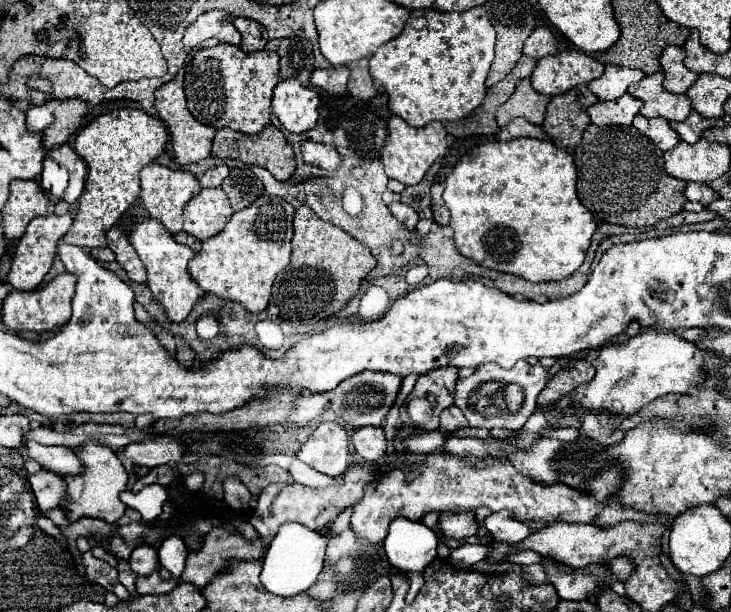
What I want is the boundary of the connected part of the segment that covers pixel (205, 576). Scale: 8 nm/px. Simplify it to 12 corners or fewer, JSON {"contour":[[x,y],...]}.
{"contour":[[213,527],[191,551],[181,581],[205,587],[229,559],[255,561],[261,539]]}

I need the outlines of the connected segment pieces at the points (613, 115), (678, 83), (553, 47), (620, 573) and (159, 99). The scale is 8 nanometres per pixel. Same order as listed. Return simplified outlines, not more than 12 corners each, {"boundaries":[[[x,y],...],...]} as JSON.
{"boundaries":[[[639,99],[599,101],[587,113],[595,125],[631,125]],[[667,47],[661,55],[663,87],[687,93],[697,73],[683,63],[683,47]],[[547,27],[529,35],[523,53],[541,59],[557,53],[557,39]],[[625,557],[611,561],[609,571],[621,581],[627,579],[627,573],[633,571],[631,561]],[[183,75],[155,91],[179,165],[211,155],[213,127],[187,109]]]}

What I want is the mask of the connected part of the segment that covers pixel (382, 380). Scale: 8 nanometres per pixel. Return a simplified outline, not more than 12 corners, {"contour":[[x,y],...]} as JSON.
{"contour":[[363,371],[331,391],[301,397],[285,423],[321,409],[353,429],[379,427],[403,377]]}

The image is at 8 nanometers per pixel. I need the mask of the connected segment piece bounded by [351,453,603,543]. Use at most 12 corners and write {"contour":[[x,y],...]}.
{"contour":[[429,453],[391,469],[353,507],[381,543],[395,517],[509,511],[537,531],[591,523],[603,503],[543,485],[505,457]]}

